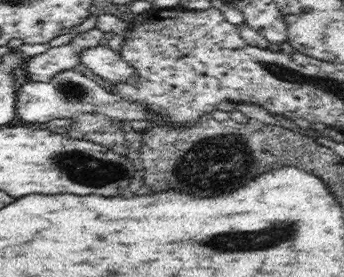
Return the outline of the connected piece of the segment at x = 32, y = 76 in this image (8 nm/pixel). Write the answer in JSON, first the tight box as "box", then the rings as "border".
{"box":[25,28,103,82],"border":[[[97,28],[80,32],[69,43],[50,47],[44,53],[35,55],[25,63],[27,82],[47,82],[60,71],[78,69],[81,66],[80,55],[84,49],[98,46],[103,39],[103,32]]]}

